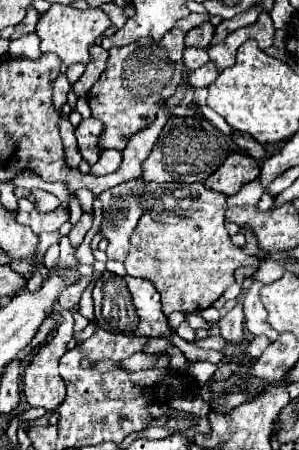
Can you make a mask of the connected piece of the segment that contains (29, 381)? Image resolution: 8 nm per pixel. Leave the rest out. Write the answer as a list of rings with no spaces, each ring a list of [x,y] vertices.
[[[60,309],[63,314],[63,322],[61,326],[35,350],[35,354],[31,356],[31,360],[25,364],[25,374],[23,374],[23,392],[25,392],[25,400],[31,406],[43,406],[47,410],[55,410],[59,402],[63,402],[65,398],[65,384],[63,378],[57,372],[59,366],[59,358],[65,354],[67,350],[67,342],[73,338],[73,314],[67,310]]]

